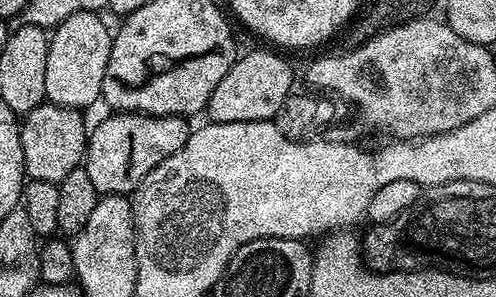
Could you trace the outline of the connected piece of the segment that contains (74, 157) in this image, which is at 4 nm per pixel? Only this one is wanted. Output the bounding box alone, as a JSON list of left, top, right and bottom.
[20,101,89,184]

